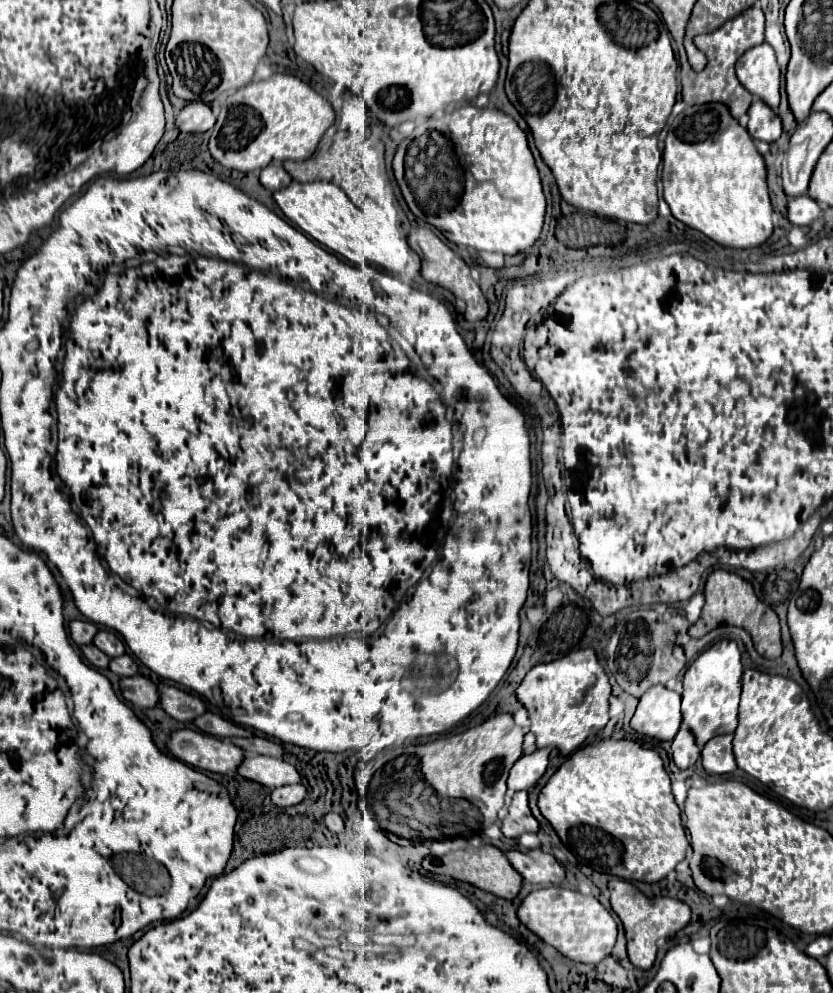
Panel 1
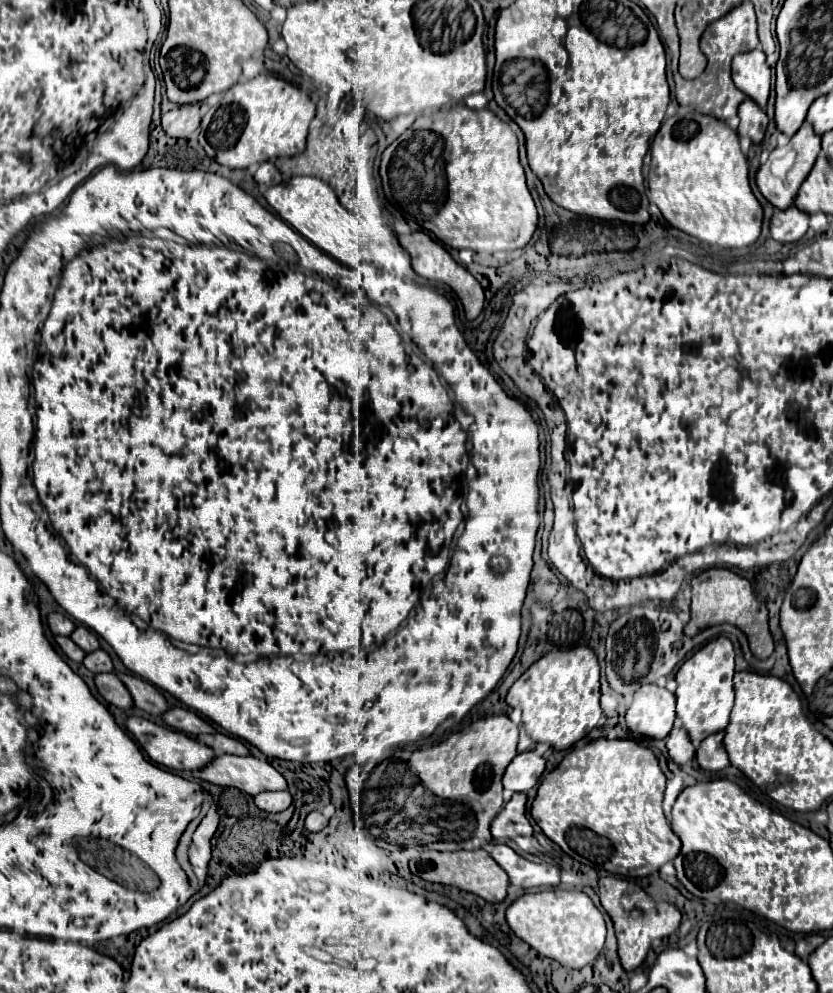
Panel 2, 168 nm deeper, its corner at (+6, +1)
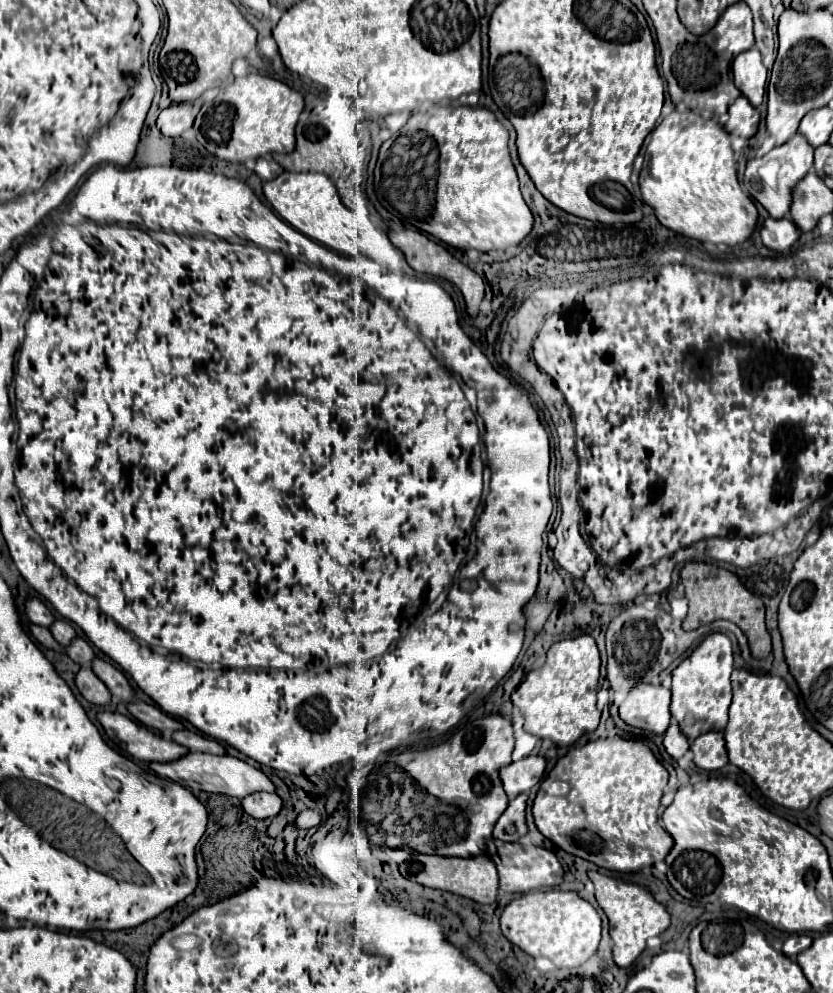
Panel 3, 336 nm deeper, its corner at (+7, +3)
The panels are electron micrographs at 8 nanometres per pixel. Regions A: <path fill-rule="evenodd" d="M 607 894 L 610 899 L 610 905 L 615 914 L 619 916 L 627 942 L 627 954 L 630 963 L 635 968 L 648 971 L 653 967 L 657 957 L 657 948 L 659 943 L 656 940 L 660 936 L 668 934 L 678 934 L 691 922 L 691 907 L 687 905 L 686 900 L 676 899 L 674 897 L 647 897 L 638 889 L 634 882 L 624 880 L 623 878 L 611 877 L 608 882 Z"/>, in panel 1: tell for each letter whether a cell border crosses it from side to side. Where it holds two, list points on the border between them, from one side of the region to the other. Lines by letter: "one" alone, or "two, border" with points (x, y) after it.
A: one

